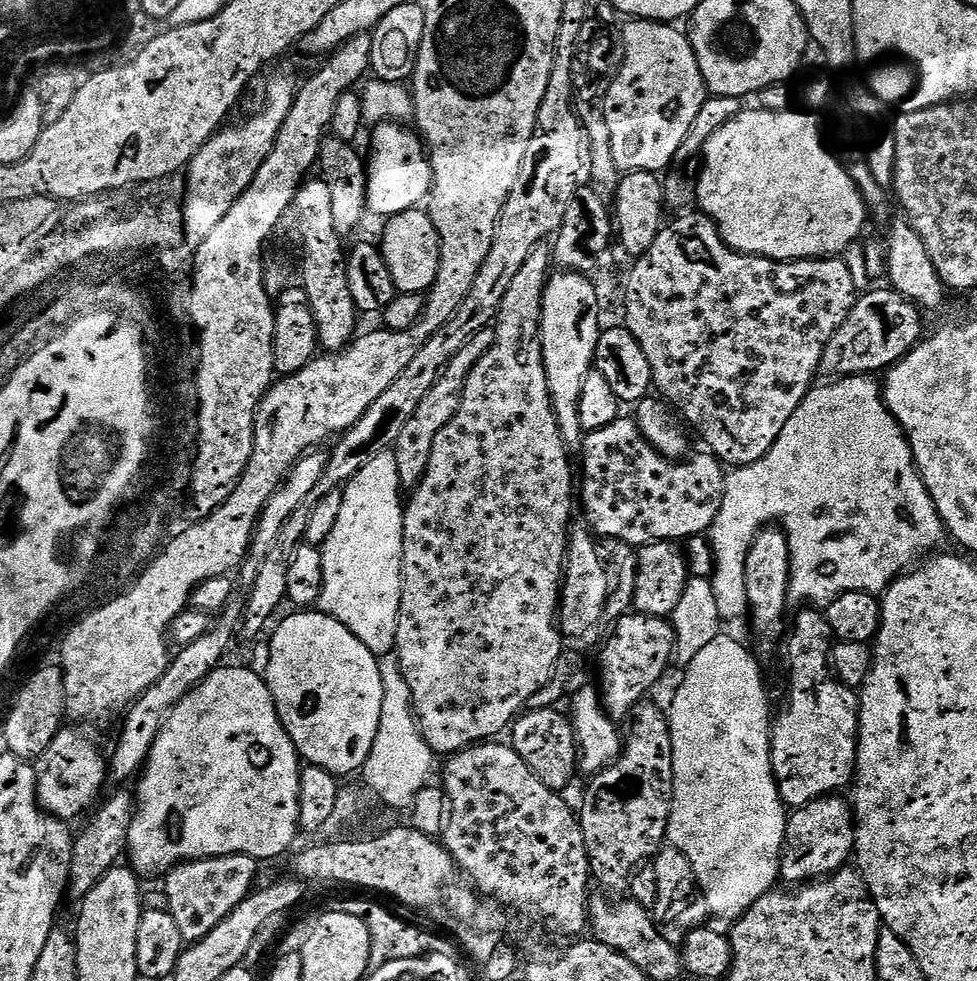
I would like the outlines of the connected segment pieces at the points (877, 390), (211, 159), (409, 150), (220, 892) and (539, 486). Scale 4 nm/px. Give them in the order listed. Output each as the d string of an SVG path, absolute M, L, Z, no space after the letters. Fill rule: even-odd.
M871 375L845 376L835 382L826 383L828 385L825 388L813 387L808 397L798 406L798 410L794 410L790 422L786 422L782 434L778 434L778 442L774 442L774 446L770 446L768 453L758 462L733 467L727 473L728 481L726 482L726 494L722 498L722 510L710 529L710 539L712 549L715 552L716 564L711 584L716 598L718 614L724 622L730 623L740 619L743 615L745 617L749 613L747 599L739 598L740 600L735 600L730 594L733 592L735 584L737 587L737 584L744 579L745 562L749 550L752 548L752 543L769 526L779 525L784 535L788 537L788 545L792 555L792 581L788 583L791 599L793 601L809 600L812 603L809 605L812 606L827 606L847 592L883 593L901 573L911 569L917 562L923 561L929 554L935 553L939 549L936 547L943 540L946 540L944 523L926 490L926 486L922 482L920 472L916 468L916 459L912 456L912 448L908 445L908 437L900 429L900 423L894 418L894 414L888 408L888 405L884 403L884 393L881 385L877 381L875 384L874 380Z
M274 77L264 96L264 109L257 116L250 117L245 124L225 127L217 132L188 163L183 208L185 238L189 249L195 250L199 244L206 242L206 238L210 238L214 226L226 218L230 206L234 206L246 186L254 182L254 174L262 170L262 162L266 162L266 158L270 158L270 150L274 150L274 142L282 130L282 124L286 122L286 116L290 114L290 106L294 106L297 91L298 80L294 77Z
M400 122L375 125L372 136L372 160L367 161L368 169L368 212L387 218L397 216L411 208L420 208L427 201L432 190L432 164L428 160L426 145L411 127Z
M214 856L211 860L178 864L163 877L164 896L168 899L166 911L178 925L185 945L191 946L206 938L210 930L218 927L247 896L253 894L257 887L256 868L258 862L253 856Z
M541 246L536 248L530 254L530 258L526 258L526 262L522 262L522 270L518 270L518 274L512 281L510 287L506 290L506 298L502 298L502 306L500 307L500 315L494 324L496 337L494 338L494 346L480 359L474 366L474 370L470 370L470 374L466 378L465 390L461 396L461 405L458 406L458 412L450 419L446 426L438 432L438 436L434 440L433 449L430 451L429 465L426 466L425 474L421 478L420 483L416 485L411 493L412 497L407 497L406 507L404 510L404 549L402 550L402 606L398 614L398 634L396 635L395 653L400 659L402 666L402 674L406 678L406 684L410 686L410 694L412 695L412 707L416 709L416 718L420 722L420 733L425 742L430 746L430 750L437 757L447 758L454 752L460 752L464 748L470 748L474 744L483 744L491 741L504 727L507 729L528 708L528 700L534 698L534 694L538 694L538 690L542 690L542 686L546 686L552 680L560 663L562 655L562 647L560 648L560 640L562 641L562 633L558 627L558 609L560 606L560 594L562 591L562 581L564 579L564 569L566 567L566 557L568 555L568 538L570 535L570 525L572 520L572 496L574 500L574 480L572 484L572 464L568 461L570 449L564 443L560 427L556 421L556 411L552 405L552 394L548 379L546 378L546 366L544 365L544 355L542 354L542 346L540 345L540 315L542 314L542 302L544 301L544 287L547 286L550 279L550 271L548 267L553 267L552 248Z

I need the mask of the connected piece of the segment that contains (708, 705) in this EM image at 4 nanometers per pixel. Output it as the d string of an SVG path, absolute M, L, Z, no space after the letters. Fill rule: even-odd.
M718 635L707 643L694 660L683 669L684 681L672 700L672 712L667 713L668 725L672 731L672 765L674 766L674 790L672 791L672 812L668 816L666 831L667 843L678 849L686 858L690 858L690 866L694 866L694 874L700 883L702 894L706 898L708 915L712 921L710 927L716 932L727 933L732 925L737 924L752 909L754 902L777 887L780 880L780 855L784 853L784 835L788 825L786 805L780 799L780 791L776 785L776 776L772 773L772 725L774 711L768 701L768 688L764 685L764 676L760 673L760 664L748 653L744 644L739 644L732 636Z

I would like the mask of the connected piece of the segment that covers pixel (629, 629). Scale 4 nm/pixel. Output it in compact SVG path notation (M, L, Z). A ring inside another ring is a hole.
M633 611L615 621L616 629L612 637L604 644L604 653L600 656L600 684L602 704L613 721L620 722L624 715L631 713L645 699L644 696L664 676L664 671L673 663L676 646L675 630L663 616L643 616L641 612Z

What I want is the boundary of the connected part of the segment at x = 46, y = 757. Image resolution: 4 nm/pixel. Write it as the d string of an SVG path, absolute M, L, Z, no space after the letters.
M66 726L34 762L36 769L36 797L40 808L65 822L80 817L99 801L102 788L107 785L107 759L81 729Z

